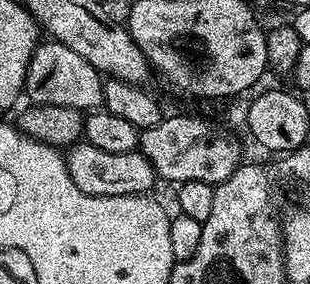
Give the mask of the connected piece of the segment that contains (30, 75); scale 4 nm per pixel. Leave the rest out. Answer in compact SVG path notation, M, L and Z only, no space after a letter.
M45 40L38 45L25 77L24 97L39 105L63 105L82 112L96 110L105 101L106 79L83 56L71 52L63 43Z

